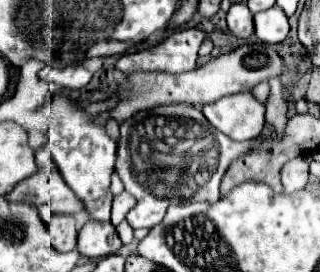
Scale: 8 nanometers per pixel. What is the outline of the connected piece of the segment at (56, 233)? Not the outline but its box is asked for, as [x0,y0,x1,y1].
[47,214,77,252]

